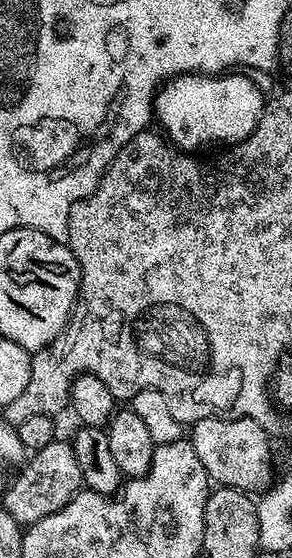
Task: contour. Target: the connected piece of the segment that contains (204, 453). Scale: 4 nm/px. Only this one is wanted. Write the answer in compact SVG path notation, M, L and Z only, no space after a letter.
M214 415L205 417L193 424L189 431L189 441L193 449L197 449L197 457L201 465L205 465L205 473L212 484L220 487L235 487L248 493L263 493L272 486L271 479L271 443L269 432L257 421L252 419L229 419Z

